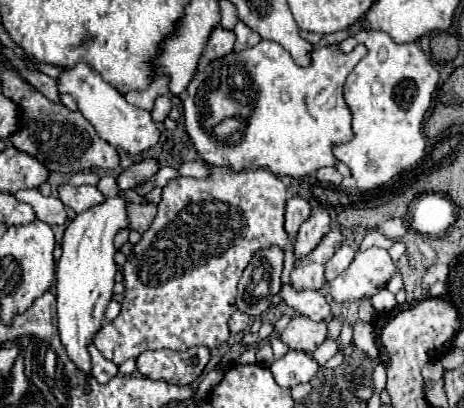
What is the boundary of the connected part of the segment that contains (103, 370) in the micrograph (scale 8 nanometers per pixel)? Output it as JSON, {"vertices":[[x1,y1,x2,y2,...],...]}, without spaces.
{"vertices":[[88,344,88,354,90,354,90,358,92,358,92,374,94,374,94,378,96,378,100,384,110,382,110,380,116,376,116,372,118,372,116,364,112,364,110,360,106,360,94,344]]}

